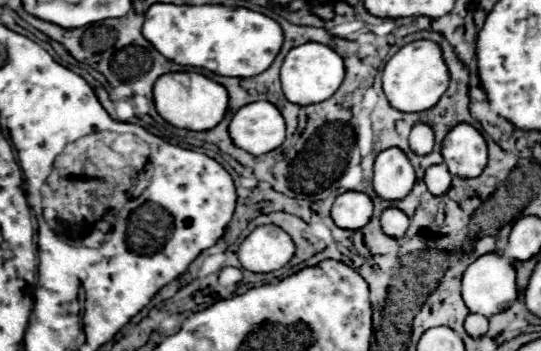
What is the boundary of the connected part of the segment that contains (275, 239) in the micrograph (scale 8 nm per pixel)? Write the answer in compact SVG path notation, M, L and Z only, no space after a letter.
M276 225L256 227L240 245L238 259L244 269L270 273L286 265L294 255L294 241Z

